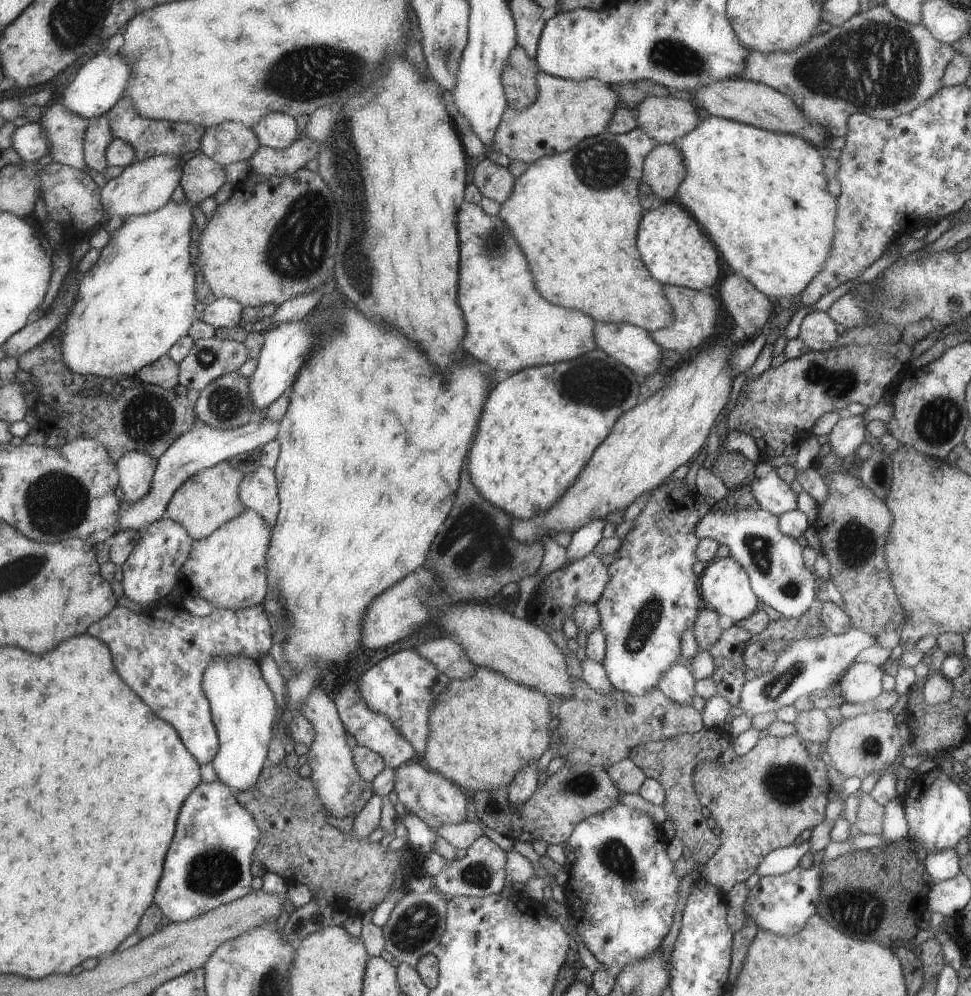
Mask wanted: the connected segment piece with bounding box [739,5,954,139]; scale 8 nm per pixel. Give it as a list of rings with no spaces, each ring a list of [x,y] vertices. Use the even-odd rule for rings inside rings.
[[[880,5],[854,15],[826,33],[814,35],[792,52],[766,54],[752,50],[745,75],[739,78],[762,83],[785,93],[807,117],[818,121],[833,139],[849,134],[849,118],[857,112],[865,112],[875,119],[890,120],[920,107],[944,86],[945,68],[952,62],[953,53],[951,45],[939,41],[922,24],[903,21],[886,6]]]

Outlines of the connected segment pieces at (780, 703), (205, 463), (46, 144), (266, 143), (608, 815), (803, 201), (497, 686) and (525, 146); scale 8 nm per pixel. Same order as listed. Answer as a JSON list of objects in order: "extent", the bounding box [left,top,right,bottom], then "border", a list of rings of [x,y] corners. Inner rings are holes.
[{"extent":[736,627,877,717],"border":[[[856,627],[843,635],[804,634],[800,639],[794,639],[781,652],[776,664],[767,673],[744,683],[736,708],[741,708],[740,712],[754,717],[756,714],[796,704],[798,700],[807,702],[821,690],[836,690],[838,682],[855,662],[858,653],[874,644],[877,644],[874,636]]]},{"extent":[119,417,281,531],"border":[[[256,417],[249,423],[242,425],[241,427],[236,427],[233,429],[217,429],[211,427],[210,425],[200,424],[198,428],[194,428],[193,431],[185,432],[180,439],[176,440],[165,454],[160,456],[157,460],[157,467],[153,474],[152,484],[150,490],[143,496],[140,500],[134,501],[123,501],[121,506],[121,515],[119,520],[120,531],[125,531],[126,529],[136,529],[141,531],[149,524],[156,522],[163,518],[165,514],[166,507],[169,504],[169,500],[173,498],[174,494],[177,492],[177,488],[182,486],[182,483],[190,476],[196,474],[202,469],[207,469],[208,467],[213,467],[215,464],[226,461],[227,458],[232,458],[242,452],[248,452],[248,450],[254,450],[258,446],[264,446],[268,442],[273,441],[277,438],[281,420],[272,420],[270,417]]]},{"extent":[12,122,51,163],"border":[[[30,122],[18,128],[13,136],[12,147],[22,160],[38,163],[46,154],[51,154],[51,142],[42,122]]]},{"extent":[253,113,299,149],"border":[[[270,113],[253,129],[261,146],[273,149],[288,148],[299,133],[296,120],[286,113]]]},{"extent":[564,802,680,970],"border":[[[620,802],[616,806],[610,807],[601,813],[589,816],[580,824],[577,824],[576,830],[569,836],[565,846],[568,850],[572,850],[575,854],[575,861],[569,866],[570,877],[564,885],[565,901],[570,907],[574,918],[575,930],[580,935],[580,938],[585,942],[588,950],[592,952],[598,962],[607,966],[615,966],[621,970],[622,967],[629,966],[633,962],[638,962],[640,959],[648,959],[654,951],[658,950],[662,938],[668,934],[668,928],[672,924],[672,916],[674,916],[674,908],[676,908],[676,900],[678,900],[678,884],[680,880],[674,876],[674,862],[668,858],[666,854],[666,842],[664,842],[664,832],[660,826],[656,826],[656,821],[648,814],[642,811],[633,809],[628,805]]]},{"extent":[675,115,836,302],"border":[[[714,115],[701,120],[701,123],[692,132],[685,134],[675,144],[681,150],[681,155],[688,168],[688,174],[681,182],[676,198],[684,207],[690,209],[693,217],[698,220],[698,224],[705,228],[706,234],[717,245],[718,252],[721,252],[722,258],[724,258],[724,262],[728,263],[731,272],[746,277],[757,285],[759,290],[765,292],[766,296],[776,300],[776,302],[784,296],[794,300],[825,267],[826,259],[829,259],[830,251],[833,250],[833,238],[836,235],[836,198],[826,188],[828,182],[826,182],[826,174],[824,174],[824,158],[820,156],[820,152],[816,150],[816,147],[812,148],[810,144],[806,144],[800,137],[761,129]]]},{"extent":[421,667,552,794],"border":[[[477,667],[469,679],[452,679],[449,687],[438,695],[433,706],[429,744],[421,761],[432,770],[464,788],[468,794],[507,787],[517,772],[530,761],[538,761],[550,744],[548,724],[552,720],[548,696],[535,688],[518,684],[488,667]]]},{"extent":[493,71,619,163],"border":[[[540,71],[537,76],[540,94],[532,106],[518,111],[506,107],[497,128],[493,146],[510,160],[533,163],[544,155],[555,155],[573,149],[584,139],[608,131],[618,106],[619,94],[605,82],[596,79],[570,80]]]}]

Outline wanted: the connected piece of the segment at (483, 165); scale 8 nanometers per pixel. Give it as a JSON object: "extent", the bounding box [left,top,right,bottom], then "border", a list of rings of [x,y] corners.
{"extent":[473,157,515,204],"border":[[[484,157],[474,170],[473,183],[482,196],[502,204],[513,193],[515,179],[508,167],[500,166],[488,157]]]}

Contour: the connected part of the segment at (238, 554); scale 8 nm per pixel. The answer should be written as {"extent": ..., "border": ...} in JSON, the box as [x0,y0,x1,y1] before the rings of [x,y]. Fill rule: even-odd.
{"extent":[181,507,273,609],"border":[[[246,507],[240,515],[221,524],[209,537],[193,542],[192,554],[181,568],[185,595],[205,598],[213,607],[247,609],[264,603],[268,590],[267,552],[273,528],[261,513]]]}

